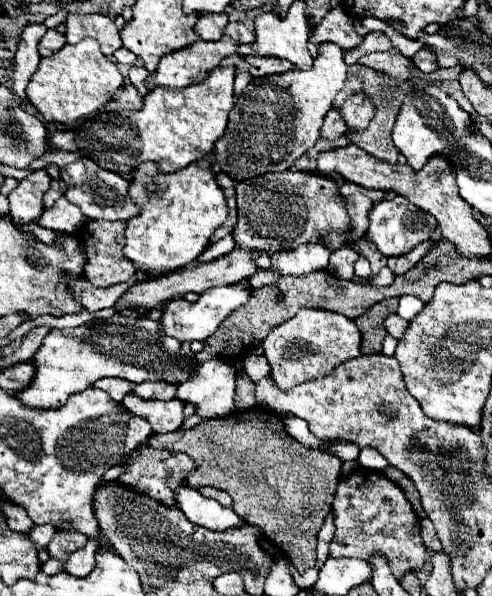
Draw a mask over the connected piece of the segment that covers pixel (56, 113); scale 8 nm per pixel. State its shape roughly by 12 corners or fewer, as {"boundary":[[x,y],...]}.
{"boundary":[[84,38],[40,58],[26,96],[46,122],[98,112],[122,84]]}

